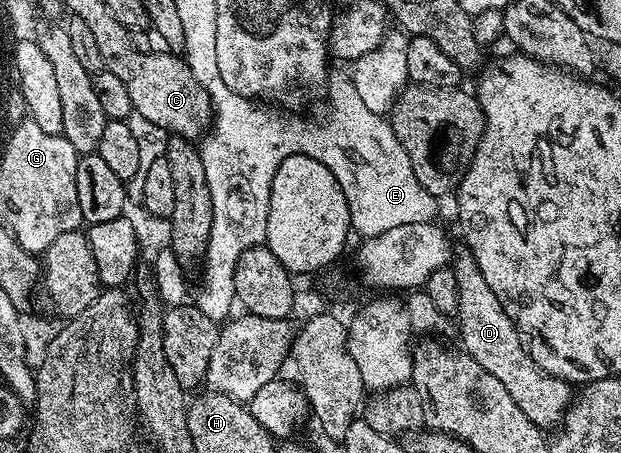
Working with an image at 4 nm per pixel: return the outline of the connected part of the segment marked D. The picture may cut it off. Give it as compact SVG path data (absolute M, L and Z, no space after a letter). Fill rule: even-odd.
M463 251L458 257L459 254L450 262L449 268L453 271L459 288L454 316L459 320L462 352L477 359L477 363L481 363L481 367L485 367L489 375L494 375L504 385L505 391L509 391L513 398L513 403L517 403L517 407L521 407L521 411L529 415L534 425L544 431L562 426L563 414L573 400L572 386L562 377L548 377L531 358L528 346L523 346L524 338L513 319L509 319L505 307L497 303L497 295L493 295L489 283L485 283L485 275L481 275L481 267L477 267L474 255L470 251Z

